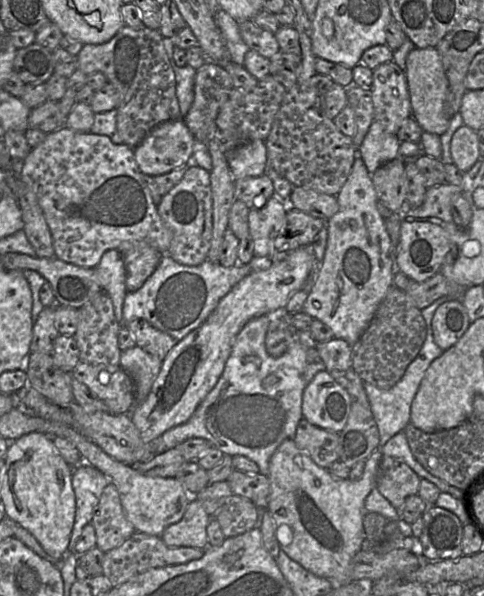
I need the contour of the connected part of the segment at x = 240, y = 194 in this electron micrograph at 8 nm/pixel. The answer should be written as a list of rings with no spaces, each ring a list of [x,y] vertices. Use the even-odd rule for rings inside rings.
[[[268,175],[248,177],[235,183],[235,198],[250,210],[261,209],[274,194],[273,182]]]

